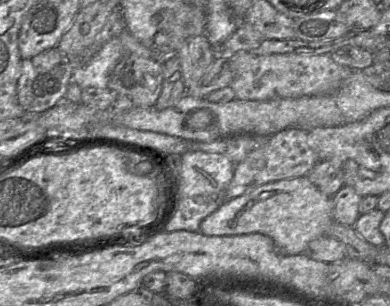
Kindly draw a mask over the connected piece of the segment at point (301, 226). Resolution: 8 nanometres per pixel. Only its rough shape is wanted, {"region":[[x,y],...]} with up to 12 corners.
{"region":[[307,176],[260,185],[202,220],[208,236],[261,233],[304,253],[333,222]]}

